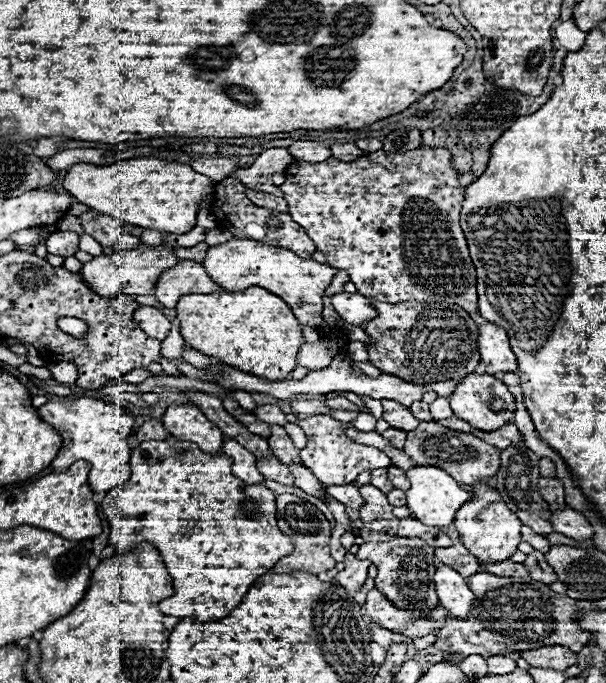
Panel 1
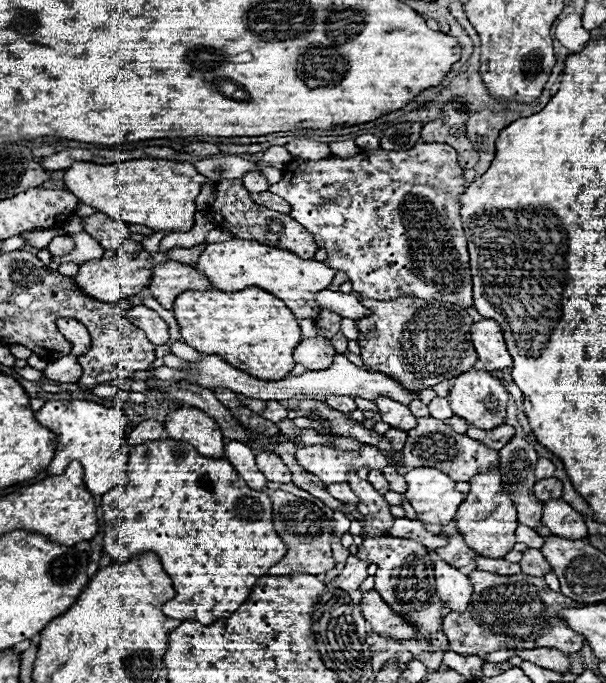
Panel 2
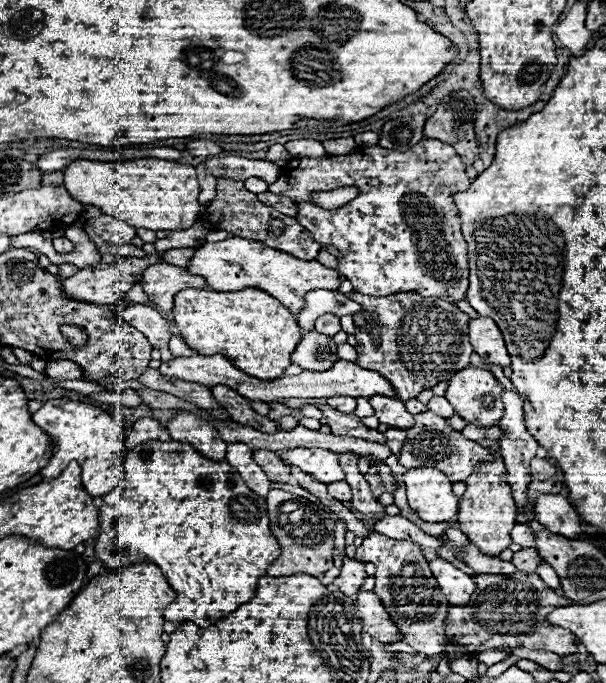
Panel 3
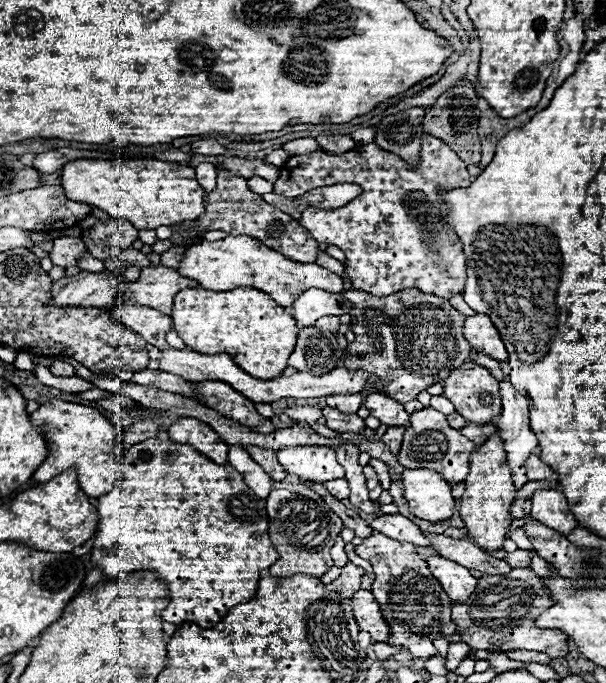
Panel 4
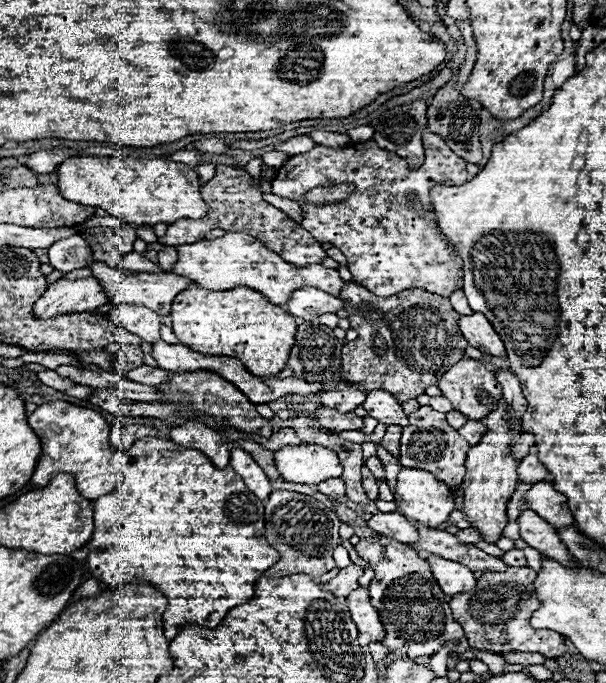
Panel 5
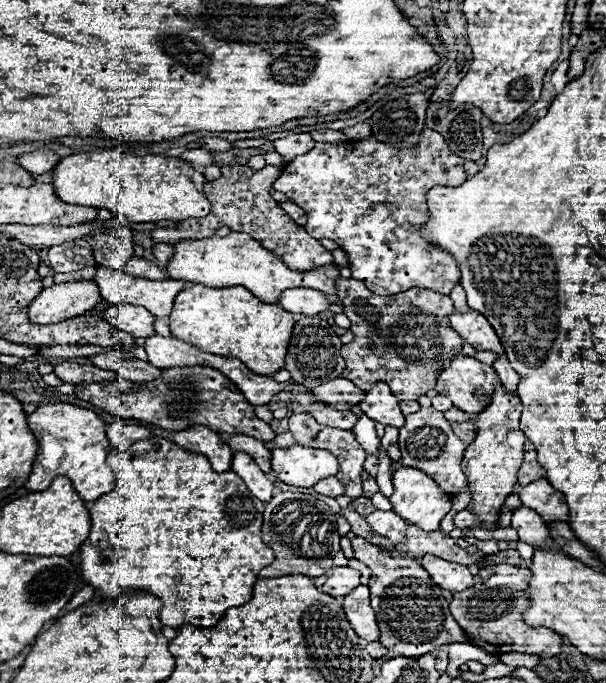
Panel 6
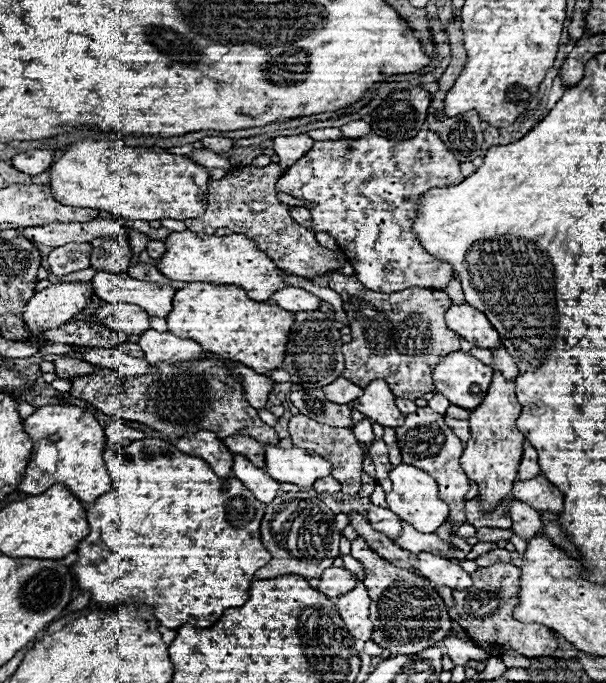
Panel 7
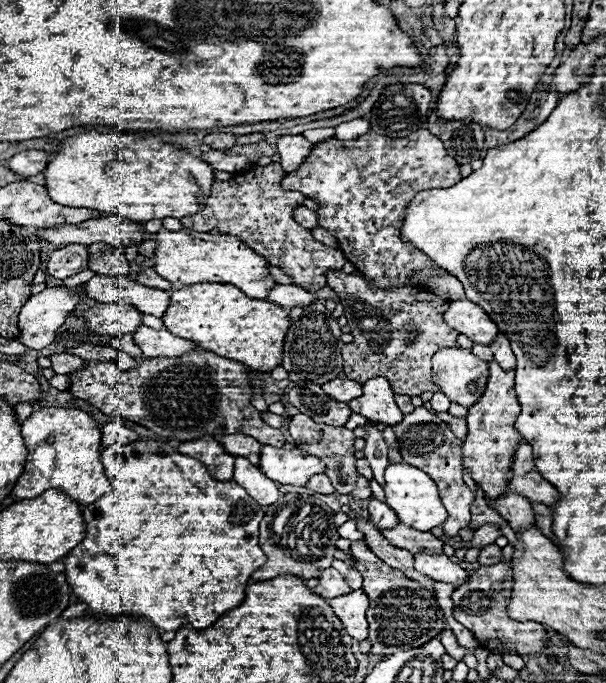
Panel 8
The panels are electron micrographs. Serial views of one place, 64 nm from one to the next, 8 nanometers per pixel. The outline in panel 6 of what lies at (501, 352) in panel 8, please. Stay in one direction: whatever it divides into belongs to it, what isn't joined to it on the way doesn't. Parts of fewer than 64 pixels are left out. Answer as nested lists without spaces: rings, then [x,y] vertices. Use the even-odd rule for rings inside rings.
[[[498,356],[496,364],[494,364],[494,370],[496,370],[496,374],[498,374],[502,386],[506,388],[506,392],[510,392],[512,396],[518,396],[516,388],[518,388],[520,376],[518,376],[518,372],[514,372],[514,368],[510,366],[510,362],[508,362],[506,356]]]

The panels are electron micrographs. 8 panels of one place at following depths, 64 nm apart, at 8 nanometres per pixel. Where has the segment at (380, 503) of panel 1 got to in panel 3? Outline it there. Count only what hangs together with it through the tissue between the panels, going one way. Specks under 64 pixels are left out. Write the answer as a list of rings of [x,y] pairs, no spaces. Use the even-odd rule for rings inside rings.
[[[340,454],[340,464],[346,472],[346,482],[348,482],[352,491],[352,504],[358,512],[362,512],[366,516],[382,514],[382,518],[384,518],[386,516],[384,506],[378,502],[378,498],[372,496],[370,484],[366,484],[364,476],[358,472],[356,460],[358,460],[356,454]]]

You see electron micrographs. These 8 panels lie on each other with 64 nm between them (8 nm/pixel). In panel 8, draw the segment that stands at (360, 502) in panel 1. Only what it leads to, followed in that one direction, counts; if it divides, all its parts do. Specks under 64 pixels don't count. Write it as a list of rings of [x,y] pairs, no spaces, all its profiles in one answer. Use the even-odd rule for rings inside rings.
[[[318,474],[318,476],[310,478],[310,482],[306,484],[306,488],[314,490],[318,494],[334,494],[336,492],[334,486],[332,486],[332,482],[330,482],[330,478],[326,474]]]

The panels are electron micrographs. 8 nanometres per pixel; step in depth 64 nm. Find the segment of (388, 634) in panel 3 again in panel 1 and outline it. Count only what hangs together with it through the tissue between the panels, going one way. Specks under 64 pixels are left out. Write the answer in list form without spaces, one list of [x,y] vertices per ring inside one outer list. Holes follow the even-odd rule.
[[[372,588],[368,592],[364,608],[368,610],[368,616],[376,624],[380,624],[392,632],[406,634],[410,638],[422,638],[426,634],[436,632],[438,628],[442,628],[446,624],[446,618],[450,616],[450,612],[446,608],[442,608],[440,604],[436,608],[428,610],[426,614],[422,614],[420,610],[398,608],[376,588]]]

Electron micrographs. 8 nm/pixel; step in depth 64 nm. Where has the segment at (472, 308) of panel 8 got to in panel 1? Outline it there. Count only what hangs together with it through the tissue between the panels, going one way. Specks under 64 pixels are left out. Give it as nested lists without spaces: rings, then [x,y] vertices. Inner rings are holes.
[[[490,322],[480,326],[478,350],[488,374],[518,372],[518,360],[510,350],[510,340],[504,328],[498,328]]]

